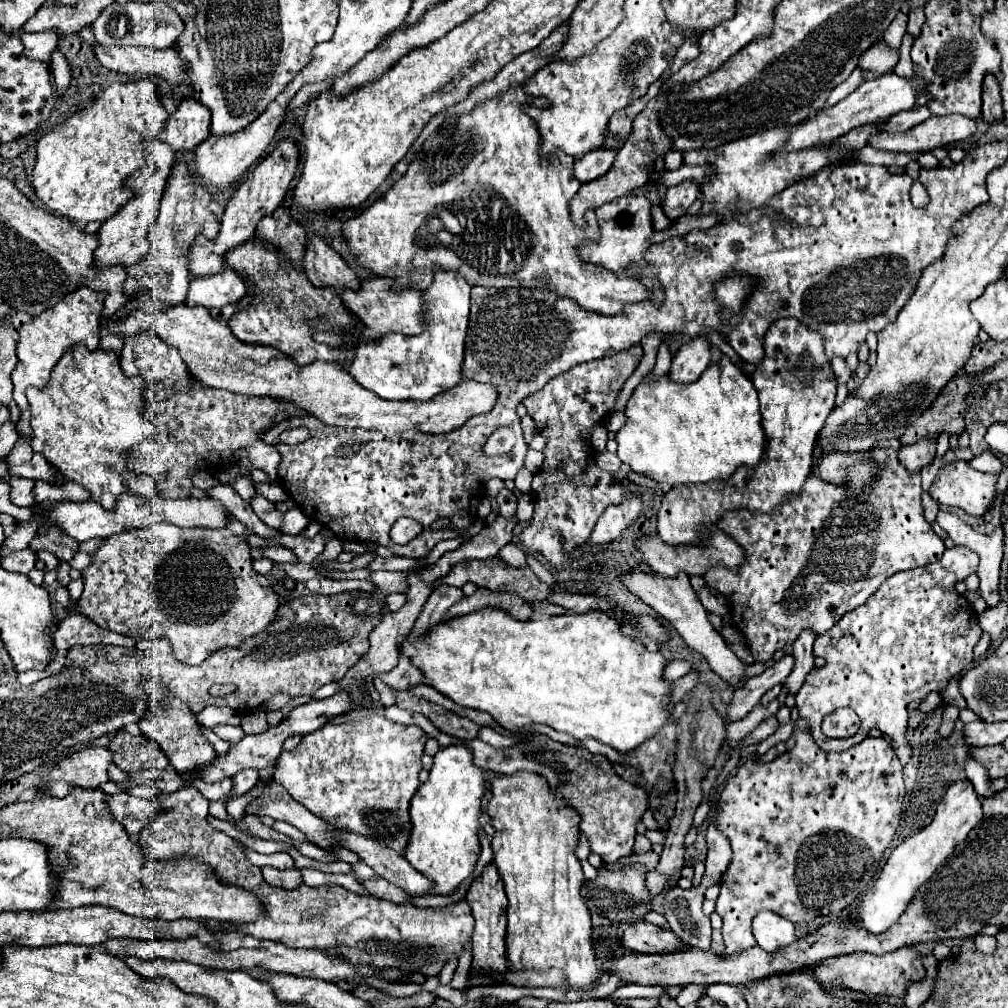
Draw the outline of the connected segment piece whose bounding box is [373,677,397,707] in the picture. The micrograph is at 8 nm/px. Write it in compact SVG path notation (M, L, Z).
M375 677L373 679L375 683L375 689L377 689L377 693L379 693L379 703L383 705L383 707L387 707L387 705L395 705L395 689L391 689L389 685L383 685L383 681L379 681L379 677Z

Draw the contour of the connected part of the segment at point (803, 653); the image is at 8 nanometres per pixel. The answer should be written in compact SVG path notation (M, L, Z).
M805 629L799 639L793 643L793 657L795 657L795 667L791 671L791 675L787 677L785 685L789 689L789 693L797 693L799 687L803 685L807 673L813 669L813 641L815 641L815 631L813 629Z

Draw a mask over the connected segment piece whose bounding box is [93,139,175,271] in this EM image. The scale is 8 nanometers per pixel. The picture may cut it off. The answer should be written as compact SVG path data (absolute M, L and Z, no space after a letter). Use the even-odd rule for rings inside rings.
M159 139L155 141L147 141L145 143L145 151L147 151L147 165L131 175L127 179L127 185L135 191L135 197L111 219L107 219L101 229L99 229L99 247L95 249L95 269L103 271L115 265L121 267L129 267L139 263L149 249L149 241L147 241L147 231L151 229L151 225L155 225L157 221L157 211L159 211L159 201L169 177L169 171L175 163L175 153Z

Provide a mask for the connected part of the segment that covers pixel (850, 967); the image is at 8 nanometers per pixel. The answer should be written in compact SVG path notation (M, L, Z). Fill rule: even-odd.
M909 947L897 949L893 953L887 955L873 955L873 953L849 953L849 955L839 955L833 959L823 961L817 967L817 977L819 981L829 987L829 985L843 985L855 991L863 991L863 993L887 993L887 995L897 995L903 997L905 995L905 985L909 981L915 979L923 979L925 977L925 969L919 961L919 953L915 953Z

